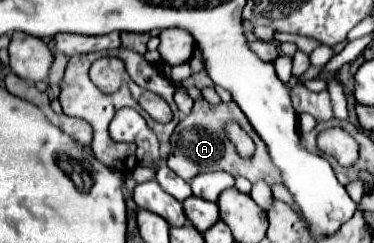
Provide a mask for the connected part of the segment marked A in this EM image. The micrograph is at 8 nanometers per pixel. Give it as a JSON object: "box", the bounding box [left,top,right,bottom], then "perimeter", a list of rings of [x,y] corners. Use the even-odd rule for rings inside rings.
{"box":[168,100,280,186],"perimeter":[[[194,100],[194,108],[192,112],[180,120],[180,124],[176,126],[176,130],[172,132],[172,138],[170,138],[170,144],[172,144],[172,150],[170,150],[170,156],[168,156],[168,166],[180,176],[184,178],[186,182],[192,180],[194,176],[202,174],[202,172],[214,172],[214,170],[224,170],[232,176],[244,176],[248,178],[250,182],[258,182],[258,180],[264,180],[268,182],[270,186],[272,184],[280,184],[280,172],[276,172],[276,168],[272,166],[270,158],[268,158],[268,150],[264,146],[264,142],[260,140],[260,136],[252,130],[248,118],[244,118],[244,112],[234,104],[234,102],[220,102],[216,106],[208,104],[206,100]],[[228,120],[236,120],[246,132],[248,136],[254,140],[256,144],[256,152],[252,156],[252,160],[242,160],[236,150],[232,150],[232,146],[228,144],[228,138],[224,136],[224,122]]]}

